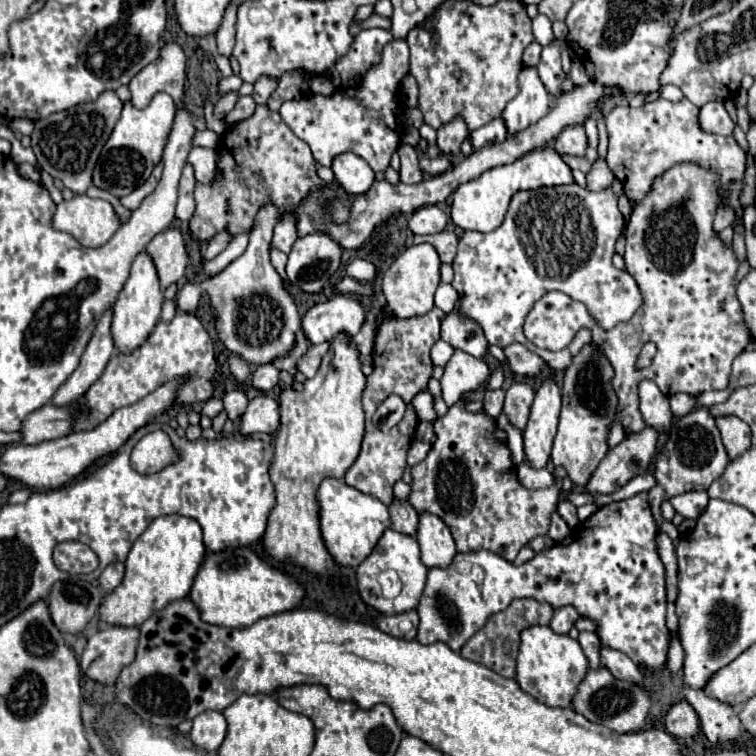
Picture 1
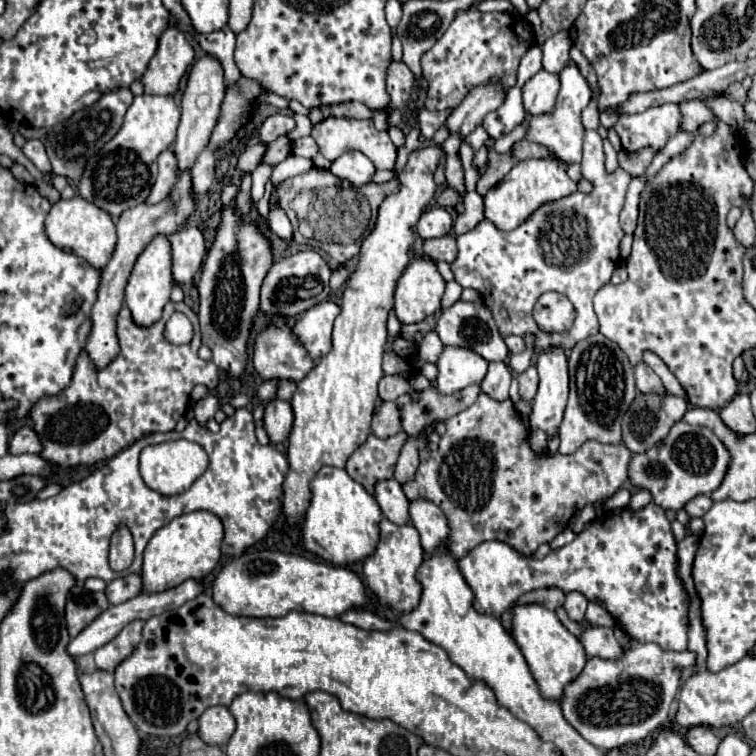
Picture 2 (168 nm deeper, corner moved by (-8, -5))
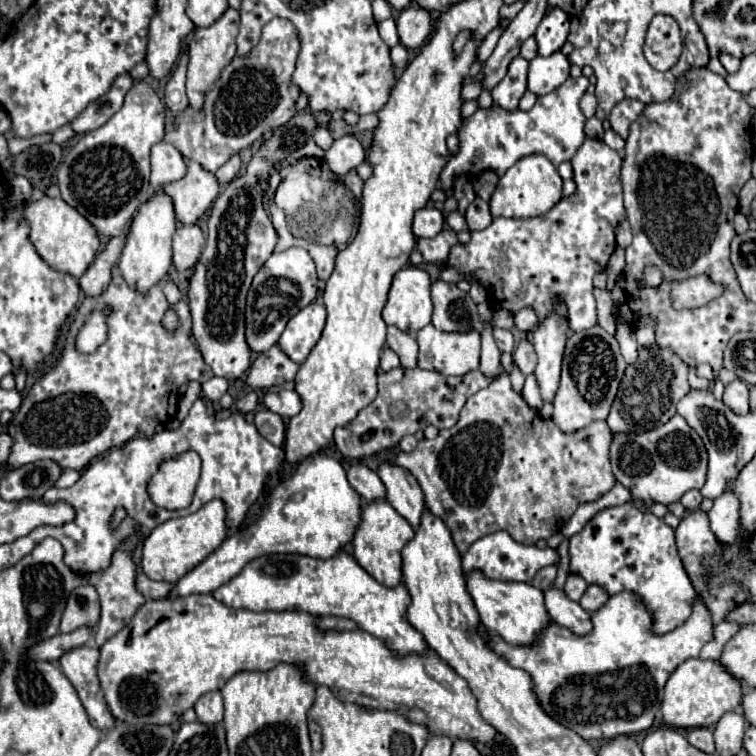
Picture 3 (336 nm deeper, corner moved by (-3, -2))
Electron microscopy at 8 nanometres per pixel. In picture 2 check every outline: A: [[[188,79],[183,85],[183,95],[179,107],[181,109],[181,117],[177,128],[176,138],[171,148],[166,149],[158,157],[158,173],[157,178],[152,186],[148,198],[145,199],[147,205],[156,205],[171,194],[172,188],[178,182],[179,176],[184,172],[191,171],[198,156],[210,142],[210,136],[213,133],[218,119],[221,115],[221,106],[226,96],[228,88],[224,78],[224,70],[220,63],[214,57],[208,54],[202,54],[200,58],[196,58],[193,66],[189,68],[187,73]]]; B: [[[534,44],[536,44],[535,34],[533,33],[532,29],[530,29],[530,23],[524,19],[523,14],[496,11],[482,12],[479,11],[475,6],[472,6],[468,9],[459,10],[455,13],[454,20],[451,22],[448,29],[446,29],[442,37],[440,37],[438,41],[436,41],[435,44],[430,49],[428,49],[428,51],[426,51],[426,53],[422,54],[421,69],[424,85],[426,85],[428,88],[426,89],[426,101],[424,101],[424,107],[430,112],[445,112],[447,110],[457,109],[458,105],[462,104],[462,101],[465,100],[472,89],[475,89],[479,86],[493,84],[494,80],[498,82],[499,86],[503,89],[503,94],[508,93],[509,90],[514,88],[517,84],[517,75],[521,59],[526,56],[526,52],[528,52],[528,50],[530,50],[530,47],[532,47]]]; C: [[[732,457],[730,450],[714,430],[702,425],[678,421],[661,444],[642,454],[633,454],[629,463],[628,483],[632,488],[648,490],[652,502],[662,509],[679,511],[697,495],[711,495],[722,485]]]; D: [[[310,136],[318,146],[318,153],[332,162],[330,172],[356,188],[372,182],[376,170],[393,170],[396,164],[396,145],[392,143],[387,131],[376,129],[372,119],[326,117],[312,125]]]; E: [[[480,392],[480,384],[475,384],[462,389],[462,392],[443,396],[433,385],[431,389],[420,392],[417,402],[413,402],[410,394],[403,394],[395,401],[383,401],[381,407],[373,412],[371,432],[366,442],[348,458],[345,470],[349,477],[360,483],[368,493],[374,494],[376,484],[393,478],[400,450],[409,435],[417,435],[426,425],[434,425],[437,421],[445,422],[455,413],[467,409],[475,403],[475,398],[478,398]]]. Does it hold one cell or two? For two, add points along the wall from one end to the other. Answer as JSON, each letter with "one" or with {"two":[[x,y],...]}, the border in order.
{"A":{"two":[[171,148],[176,162],[179,175]]},"B":"one","C":"one","D":{"two":[[332,162],[344,152],[358,150],[376,169]]},"E":{"two":[[371,432],[380,437],[390,436],[399,431],[404,431],[408,435]]}}

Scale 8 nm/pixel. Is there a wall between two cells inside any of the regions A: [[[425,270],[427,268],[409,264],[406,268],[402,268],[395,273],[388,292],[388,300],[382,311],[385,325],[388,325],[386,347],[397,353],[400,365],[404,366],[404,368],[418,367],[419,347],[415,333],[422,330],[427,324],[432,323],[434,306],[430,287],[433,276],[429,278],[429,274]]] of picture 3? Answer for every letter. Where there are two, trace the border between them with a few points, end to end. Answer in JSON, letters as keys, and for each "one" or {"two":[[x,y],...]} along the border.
{"A":{"two":[[388,325],[395,325],[414,334]]}}

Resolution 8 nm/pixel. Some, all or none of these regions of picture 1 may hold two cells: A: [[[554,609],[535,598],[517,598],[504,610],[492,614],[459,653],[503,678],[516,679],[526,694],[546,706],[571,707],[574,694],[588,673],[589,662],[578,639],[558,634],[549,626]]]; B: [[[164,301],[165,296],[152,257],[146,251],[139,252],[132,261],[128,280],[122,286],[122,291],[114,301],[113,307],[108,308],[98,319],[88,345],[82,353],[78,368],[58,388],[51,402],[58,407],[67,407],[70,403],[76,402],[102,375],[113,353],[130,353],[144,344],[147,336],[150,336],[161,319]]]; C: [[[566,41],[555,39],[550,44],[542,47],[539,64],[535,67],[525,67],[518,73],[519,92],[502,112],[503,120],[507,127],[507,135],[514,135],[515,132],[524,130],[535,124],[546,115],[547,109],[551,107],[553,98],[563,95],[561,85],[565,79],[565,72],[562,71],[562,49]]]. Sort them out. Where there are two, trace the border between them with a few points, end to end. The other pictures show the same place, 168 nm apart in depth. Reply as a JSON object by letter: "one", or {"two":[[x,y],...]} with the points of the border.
{"A":{"two":[[548,625],[530,625],[519,634],[515,658],[515,678]]},"B":{"two":[[113,307],[110,333],[117,351]]},"C":{"two":[[535,66],[539,79],[552,98]]}}

